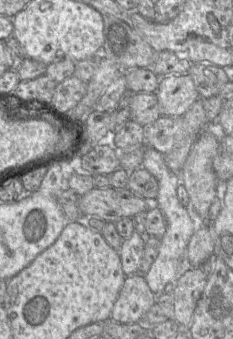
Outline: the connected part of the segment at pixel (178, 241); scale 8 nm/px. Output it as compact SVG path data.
M145 148L142 167L152 174L158 182L159 190L155 205L161 210L166 220L166 231L161 237L159 253L149 271L143 274L145 280L155 295L161 294L165 287L175 282L181 272L181 260L186 251L187 245L197 230L196 224L192 221L187 209L177 198L177 187L179 177L172 173L165 164L163 154L153 148Z

